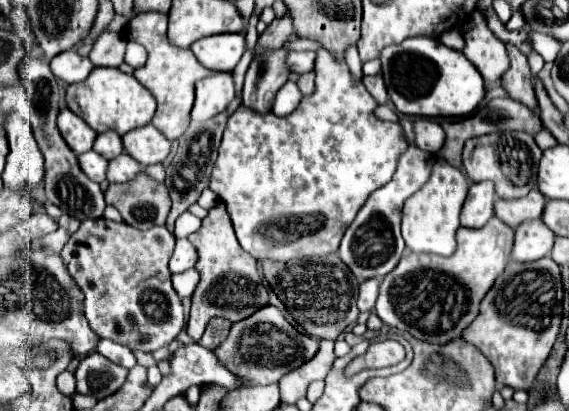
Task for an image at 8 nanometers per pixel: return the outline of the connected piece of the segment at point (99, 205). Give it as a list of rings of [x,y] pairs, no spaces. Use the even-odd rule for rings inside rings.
[[[34,57],[28,63],[28,73],[24,75],[24,87],[34,103],[34,135],[38,141],[38,147],[44,155],[44,189],[46,189],[46,197],[50,203],[58,205],[62,211],[70,213],[72,217],[84,221],[84,219],[100,219],[102,211],[106,207],[104,203],[104,193],[100,191],[100,185],[94,183],[92,179],[88,179],[78,165],[78,157],[76,153],[68,147],[68,143],[64,141],[64,137],[58,131],[56,125],[56,117],[58,117],[58,99],[60,99],[60,87],[58,87],[58,79],[52,75],[50,65],[46,59]]]

